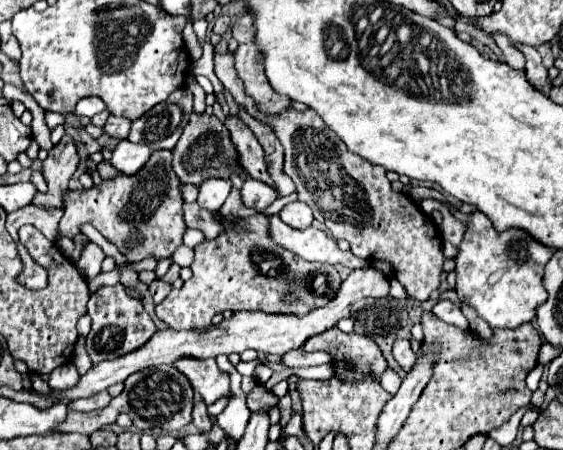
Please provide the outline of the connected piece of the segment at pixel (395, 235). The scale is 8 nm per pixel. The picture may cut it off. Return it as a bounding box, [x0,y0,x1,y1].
[213,50,445,302]

